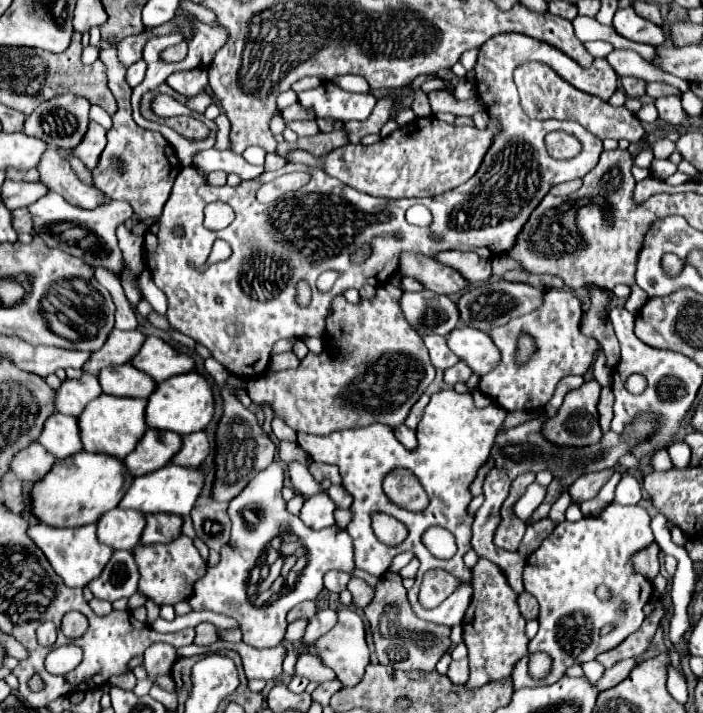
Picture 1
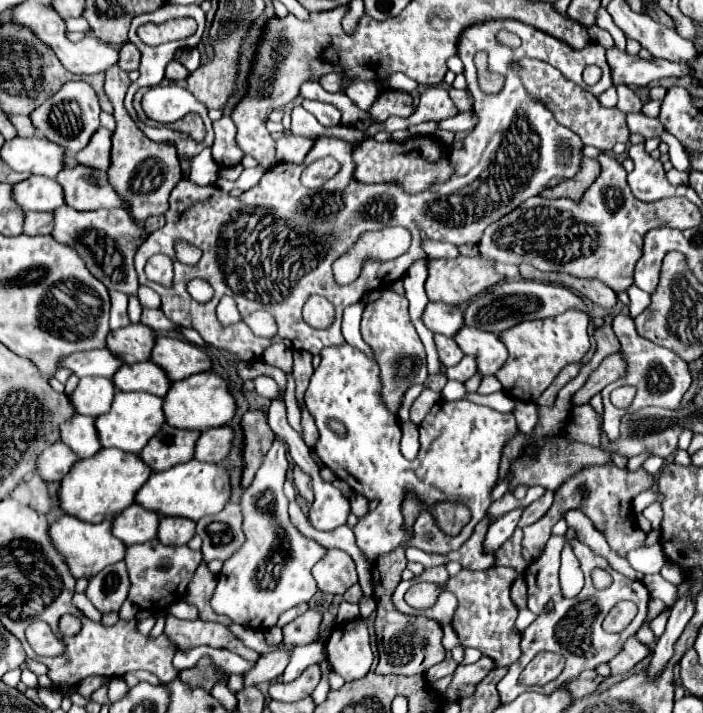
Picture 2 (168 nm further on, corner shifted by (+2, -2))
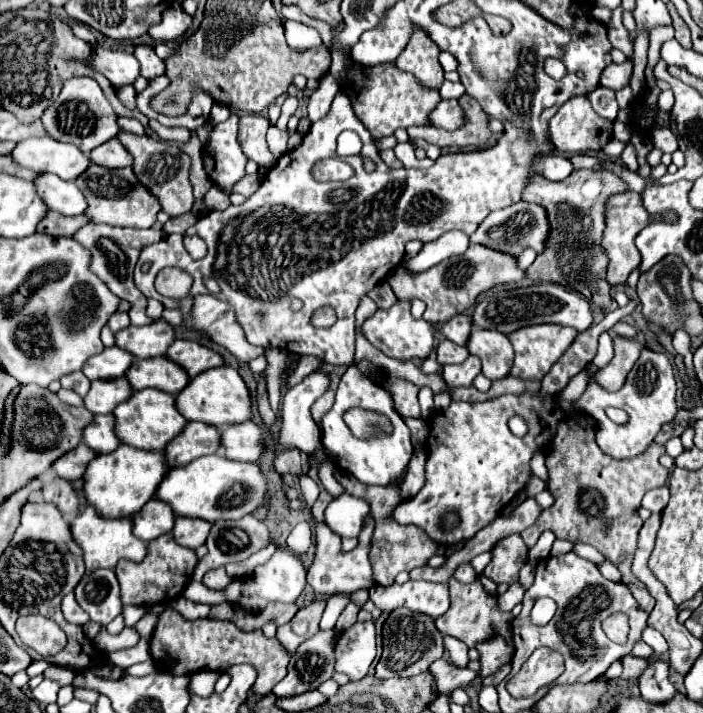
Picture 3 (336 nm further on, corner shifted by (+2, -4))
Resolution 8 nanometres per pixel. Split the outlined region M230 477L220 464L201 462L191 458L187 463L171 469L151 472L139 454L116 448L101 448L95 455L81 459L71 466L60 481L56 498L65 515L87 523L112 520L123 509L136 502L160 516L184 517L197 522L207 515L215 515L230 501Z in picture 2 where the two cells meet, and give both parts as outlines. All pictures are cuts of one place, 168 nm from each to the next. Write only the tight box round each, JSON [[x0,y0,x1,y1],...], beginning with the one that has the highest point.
[[56,448,151,523],[134,458,230,522]]

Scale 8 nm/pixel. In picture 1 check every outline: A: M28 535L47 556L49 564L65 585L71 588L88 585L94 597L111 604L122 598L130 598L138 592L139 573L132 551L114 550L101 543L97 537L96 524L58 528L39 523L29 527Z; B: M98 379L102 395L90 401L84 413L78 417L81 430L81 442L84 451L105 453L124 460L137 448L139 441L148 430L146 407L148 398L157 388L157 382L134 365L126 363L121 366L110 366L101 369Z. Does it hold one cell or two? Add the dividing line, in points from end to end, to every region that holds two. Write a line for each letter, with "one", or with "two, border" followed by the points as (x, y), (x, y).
A: two, border (114, 550), (102, 570), (87, 584)
B: two, border (103, 393), (125, 396), (147, 398)

